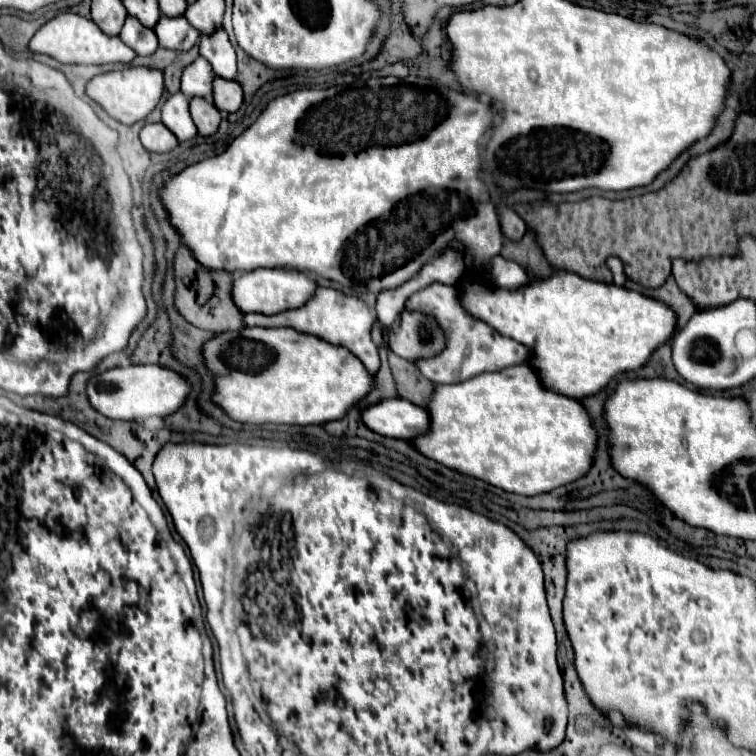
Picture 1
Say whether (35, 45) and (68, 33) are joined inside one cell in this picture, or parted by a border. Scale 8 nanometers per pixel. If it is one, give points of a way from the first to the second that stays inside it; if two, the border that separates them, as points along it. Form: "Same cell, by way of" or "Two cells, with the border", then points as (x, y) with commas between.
Same cell, by way of (52, 38)

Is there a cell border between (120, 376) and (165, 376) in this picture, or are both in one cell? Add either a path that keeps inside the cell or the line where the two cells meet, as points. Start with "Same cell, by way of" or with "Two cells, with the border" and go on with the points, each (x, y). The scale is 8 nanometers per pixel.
Same cell, by way of (142, 374)

